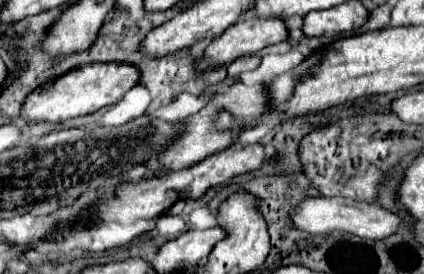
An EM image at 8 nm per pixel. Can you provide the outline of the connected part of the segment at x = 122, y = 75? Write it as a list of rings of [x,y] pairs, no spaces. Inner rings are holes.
[[[94,63],[74,69],[54,81],[36,87],[22,103],[22,117],[28,121],[50,121],[62,123],[72,117],[90,115],[102,107],[118,103],[128,89],[138,83],[138,71],[126,63]]]

